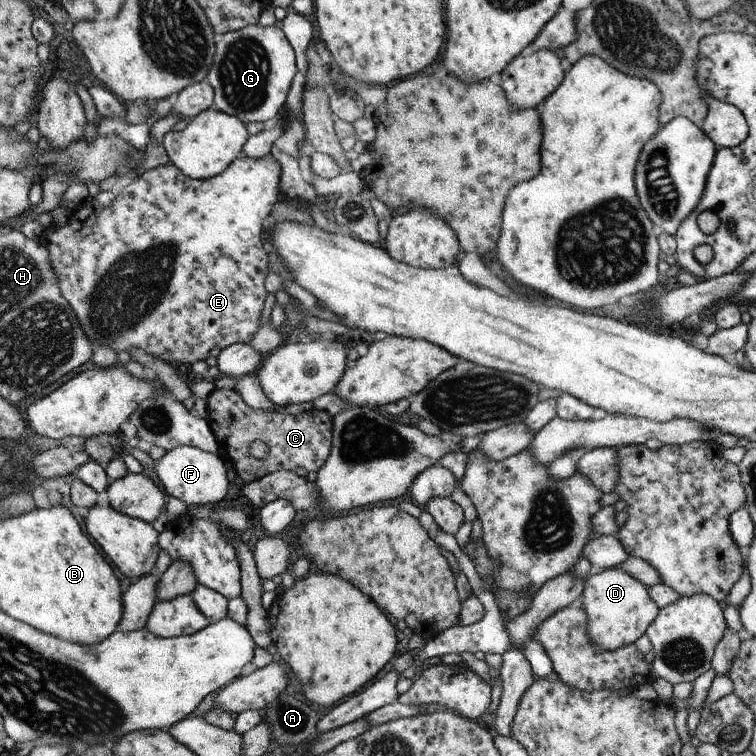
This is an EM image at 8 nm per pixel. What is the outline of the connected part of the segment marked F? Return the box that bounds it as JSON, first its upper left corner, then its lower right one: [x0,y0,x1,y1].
[154,445,230,506]

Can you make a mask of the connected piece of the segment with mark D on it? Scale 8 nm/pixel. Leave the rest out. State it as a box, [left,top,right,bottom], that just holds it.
[581,567,660,650]

